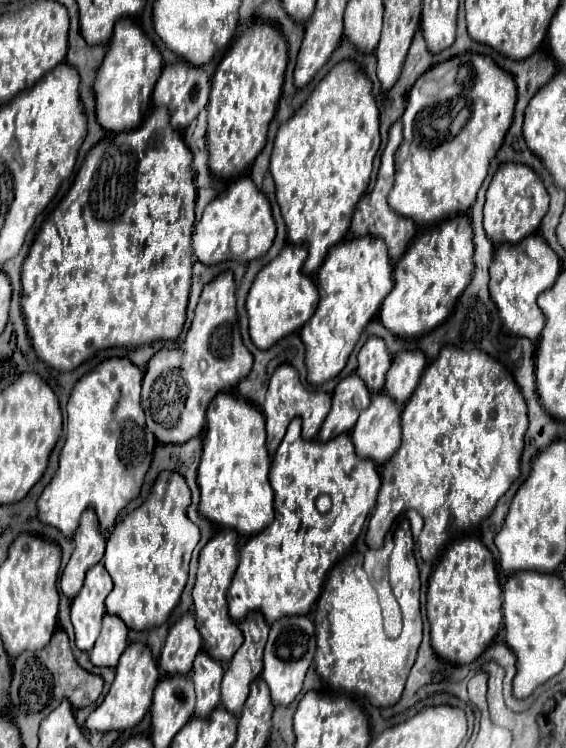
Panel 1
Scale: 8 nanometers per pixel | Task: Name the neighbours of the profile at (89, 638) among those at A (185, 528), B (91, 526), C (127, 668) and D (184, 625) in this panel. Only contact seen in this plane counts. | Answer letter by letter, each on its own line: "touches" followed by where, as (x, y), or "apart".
A: touches (112, 584)
B: touches (84, 578)
C: apart
D: apart

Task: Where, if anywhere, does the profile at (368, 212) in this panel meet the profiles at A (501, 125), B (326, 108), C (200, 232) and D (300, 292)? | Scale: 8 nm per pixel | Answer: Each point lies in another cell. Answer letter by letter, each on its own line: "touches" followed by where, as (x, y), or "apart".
A: touches (393, 180)
B: touches (353, 211)
C: apart
D: apart

